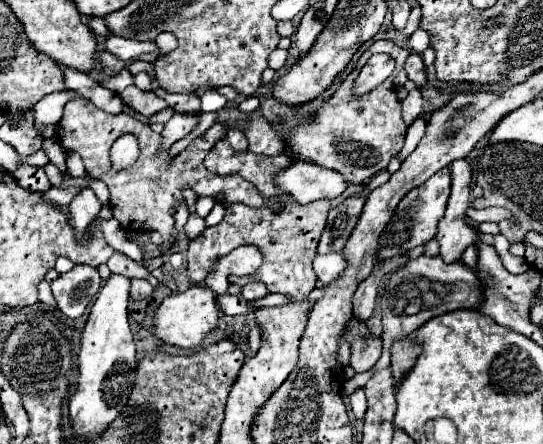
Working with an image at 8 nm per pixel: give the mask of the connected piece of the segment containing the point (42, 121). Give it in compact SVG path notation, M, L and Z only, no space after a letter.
M52 92L34 106L34 130L38 132L40 138L46 126L58 124L58 120L62 118L62 108L68 102L68 98L70 98L70 92Z

